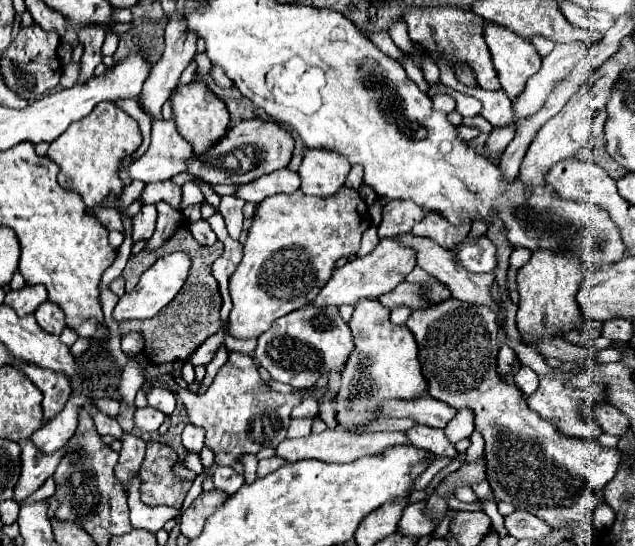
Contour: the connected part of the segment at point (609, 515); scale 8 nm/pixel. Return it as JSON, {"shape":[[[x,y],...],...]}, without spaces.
{"shape":[[[599,504],[593,510],[593,526],[597,530],[609,530],[609,524],[613,524],[613,510],[609,510],[605,504]]]}

